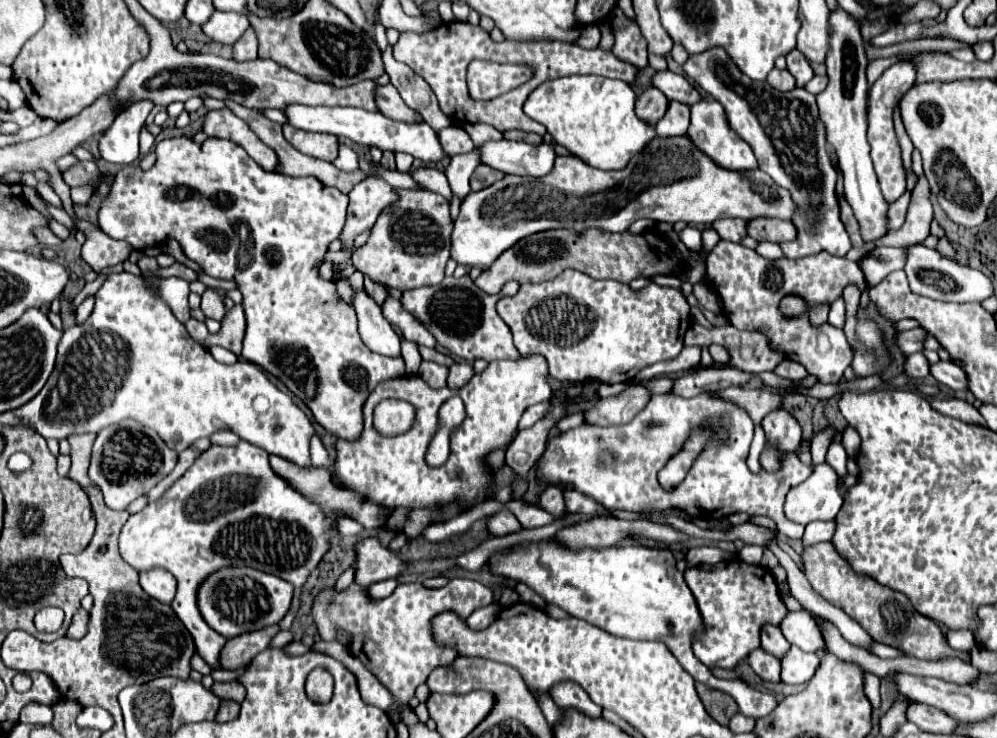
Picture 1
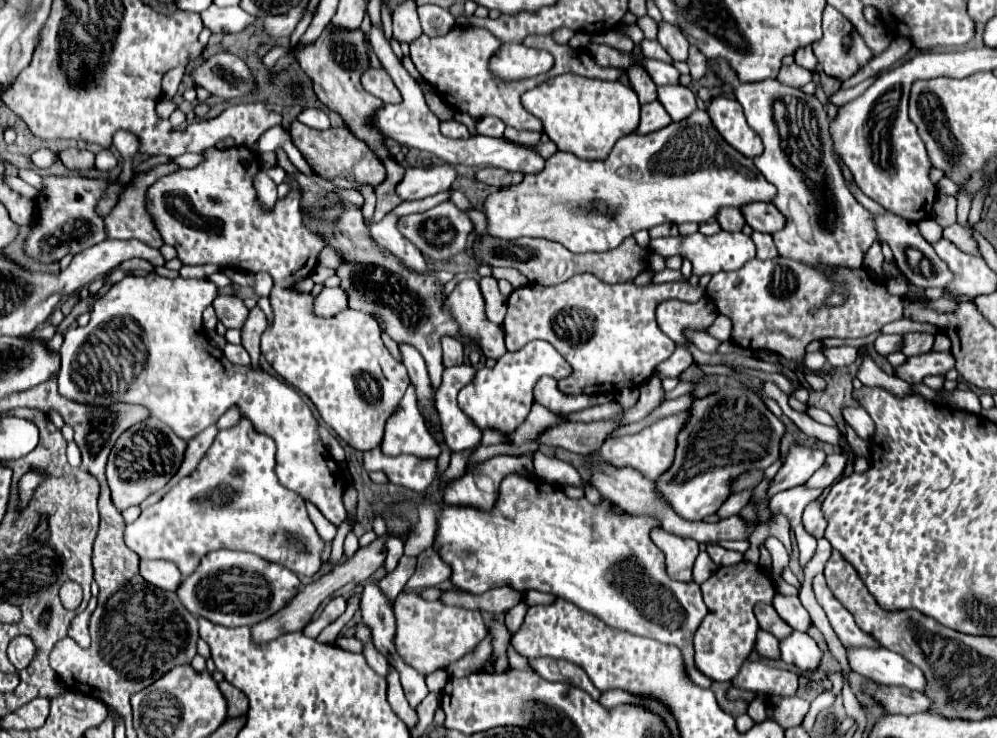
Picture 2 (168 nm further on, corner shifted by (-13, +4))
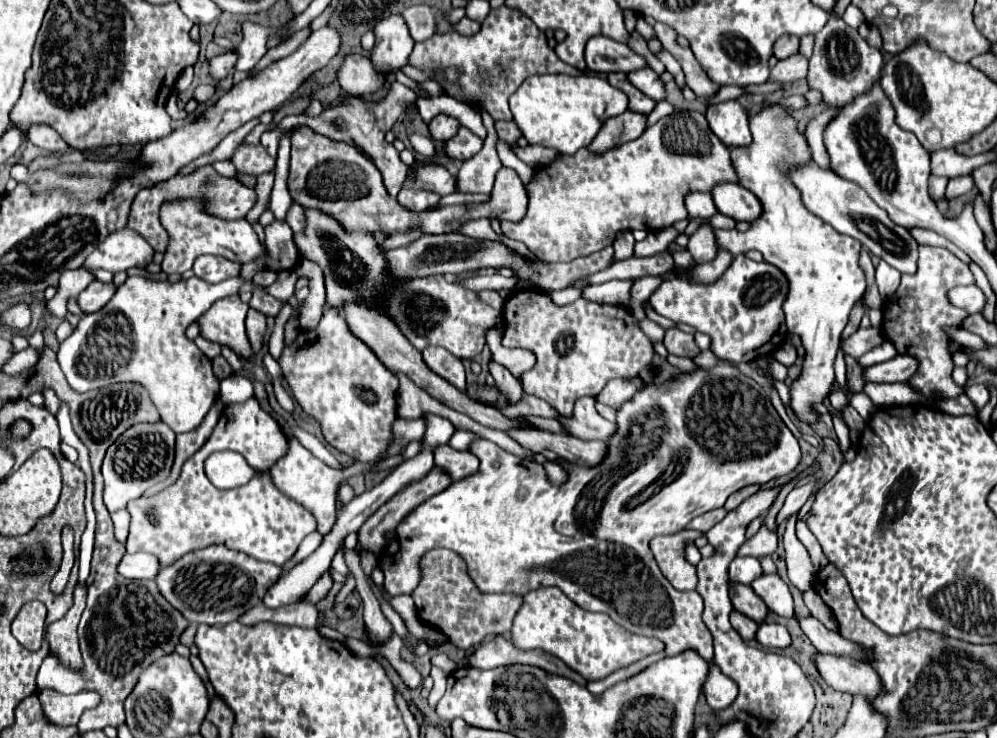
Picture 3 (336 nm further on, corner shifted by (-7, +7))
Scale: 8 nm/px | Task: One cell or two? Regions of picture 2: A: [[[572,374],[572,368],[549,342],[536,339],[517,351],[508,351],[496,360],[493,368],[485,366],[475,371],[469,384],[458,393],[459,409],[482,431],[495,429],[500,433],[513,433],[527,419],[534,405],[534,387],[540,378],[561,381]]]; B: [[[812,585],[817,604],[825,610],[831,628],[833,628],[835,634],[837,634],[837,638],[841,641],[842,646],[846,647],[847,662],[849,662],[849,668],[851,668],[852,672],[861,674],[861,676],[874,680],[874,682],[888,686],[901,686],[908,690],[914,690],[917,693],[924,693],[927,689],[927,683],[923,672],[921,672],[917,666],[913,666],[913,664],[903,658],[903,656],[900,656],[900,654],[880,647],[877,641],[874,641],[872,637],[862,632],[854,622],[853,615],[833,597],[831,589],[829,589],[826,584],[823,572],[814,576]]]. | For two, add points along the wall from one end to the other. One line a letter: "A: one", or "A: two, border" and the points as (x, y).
A: one
B: two, border (846, 647), (862, 645), (880, 647)

